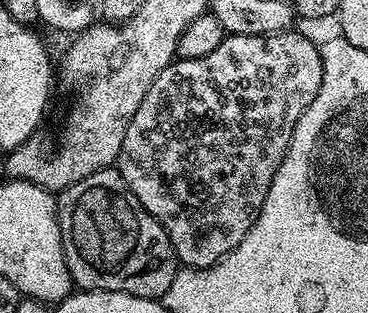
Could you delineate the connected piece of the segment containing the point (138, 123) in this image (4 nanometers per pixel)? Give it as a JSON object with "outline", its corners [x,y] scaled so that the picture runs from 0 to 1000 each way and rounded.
{"outline":[[[766,102],[715,115],[628,109],[601,131],[595,153],[584,153],[584,166],[563,166],[563,179],[473,192],[443,230],[432,230],[399,307],[389,307],[389,332],[378,332],[356,396],[345,396],[345,435],[334,435],[334,473],[313,521],[315,540],[329,546],[345,601],[367,613],[367,639],[378,639],[378,652],[389,652],[389,665],[399,665],[399,677],[410,677],[410,690],[421,690],[421,703],[443,716],[481,808],[481,834],[495,853],[549,863],[584,843],[606,818],[617,818],[617,805],[636,799],[649,767],[671,754],[671,741],[682,741],[682,716],[693,716],[715,665],[715,639],[726,626],[736,575],[780,486],[785,450],[802,422],[802,396],[813,371],[823,371],[845,319],[856,319],[867,294],[867,268],[878,268],[878,192],[870,144],[859,131],[851,137],[829,109],[796,105]]]}

